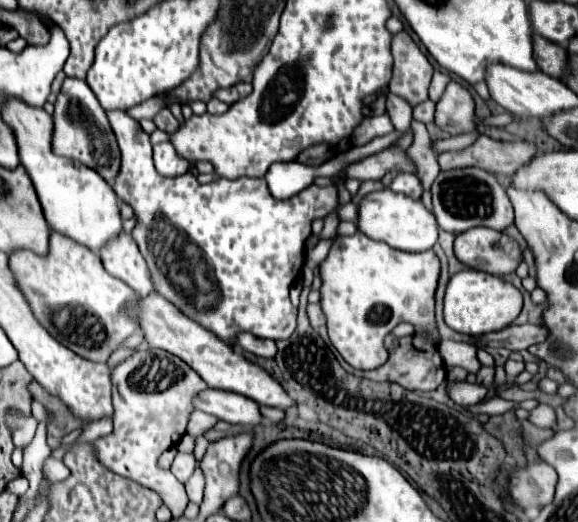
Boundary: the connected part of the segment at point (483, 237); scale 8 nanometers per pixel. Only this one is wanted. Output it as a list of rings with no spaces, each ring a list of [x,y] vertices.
[[[487,227],[459,233],[455,239],[455,255],[467,267],[491,275],[507,275],[521,263],[517,241]]]

